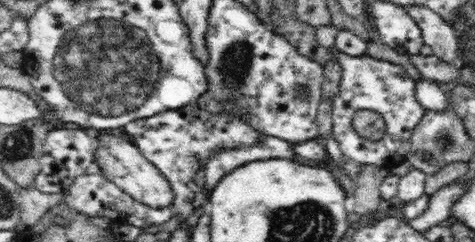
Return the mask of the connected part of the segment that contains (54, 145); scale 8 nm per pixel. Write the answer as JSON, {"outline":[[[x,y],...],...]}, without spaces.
{"outline":[[[82,129],[48,131],[44,140],[43,154],[39,161],[41,168],[35,179],[35,188],[42,193],[62,193],[73,184],[78,176],[92,171],[96,145],[94,133],[90,133],[88,137]]]}

